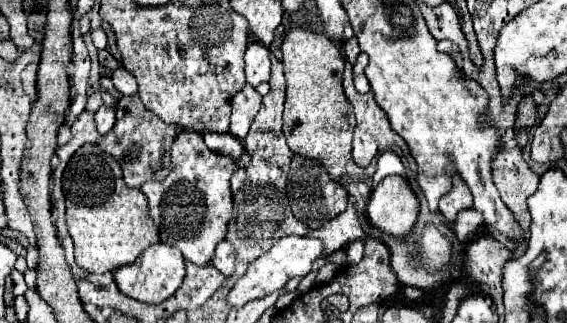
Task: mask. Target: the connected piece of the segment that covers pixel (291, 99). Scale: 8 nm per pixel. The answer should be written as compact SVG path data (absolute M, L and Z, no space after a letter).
M294 27L288 31L288 35L282 43L282 53L284 53L282 67L284 67L284 75L286 75L286 85L288 85L284 117L282 117L282 121L284 121L282 133L288 141L288 147L292 149L292 153L298 153L302 157L316 159L318 163L322 163L326 167L330 179L340 183L348 191L348 195L354 197L364 235L374 237L388 247L392 271L396 273L396 277L402 285L412 285L412 287L420 287L420 289L434 287L438 283L438 277L432 273L426 273L422 269L416 269L416 265L412 263L412 257L410 257L410 253L414 253L414 243L416 243L416 237L420 235L420 231L416 229L406 239L394 239L392 235L384 235L380 229L372 227L370 221L366 219L364 207L372 193L374 167L362 169L354 163L354 159L350 155L352 131L354 131L356 121L354 121L354 111L342 91L344 57L340 55L336 45L328 37L312 33L312 31L304 31L300 27Z

